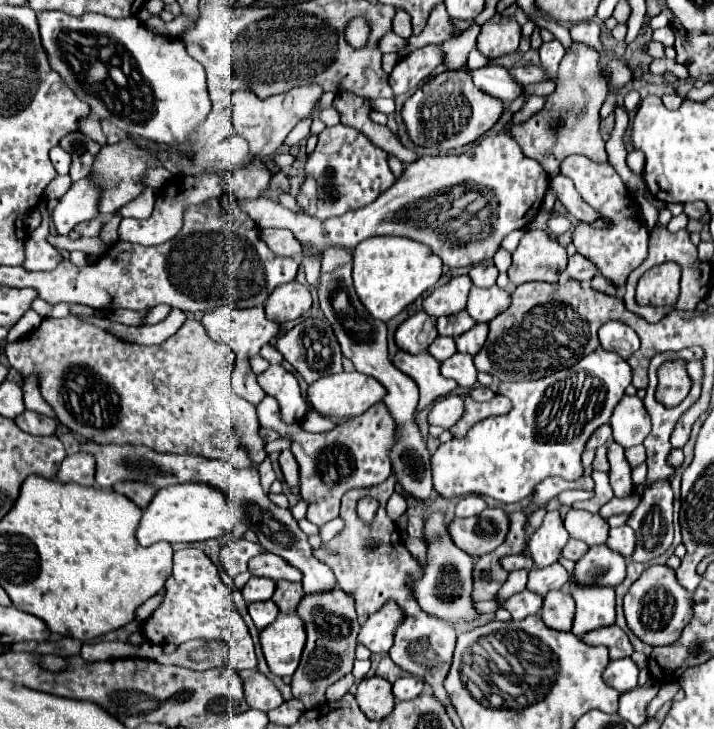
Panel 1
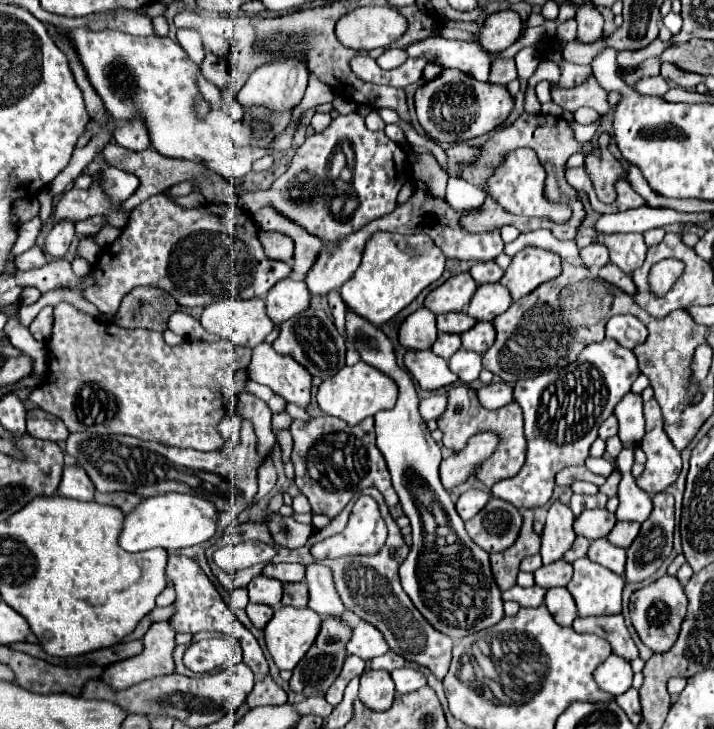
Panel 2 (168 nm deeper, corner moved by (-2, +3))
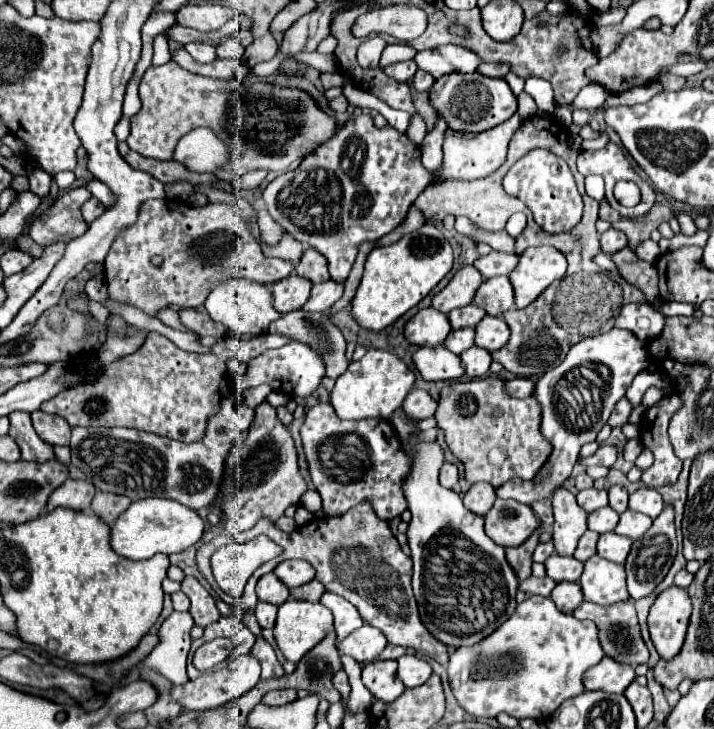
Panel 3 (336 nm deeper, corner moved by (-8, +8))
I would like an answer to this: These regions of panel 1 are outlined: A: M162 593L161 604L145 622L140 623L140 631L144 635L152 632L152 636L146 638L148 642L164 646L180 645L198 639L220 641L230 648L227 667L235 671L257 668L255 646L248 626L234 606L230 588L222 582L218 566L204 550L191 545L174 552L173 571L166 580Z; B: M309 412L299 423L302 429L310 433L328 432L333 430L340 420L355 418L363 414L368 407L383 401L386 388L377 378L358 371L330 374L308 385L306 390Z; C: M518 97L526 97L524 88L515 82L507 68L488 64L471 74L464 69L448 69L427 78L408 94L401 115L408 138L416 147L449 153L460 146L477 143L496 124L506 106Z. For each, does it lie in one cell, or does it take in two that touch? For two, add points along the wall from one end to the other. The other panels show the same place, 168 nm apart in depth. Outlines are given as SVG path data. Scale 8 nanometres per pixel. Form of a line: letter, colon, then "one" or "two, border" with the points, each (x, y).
A: one
B: two, border (310, 408), (324, 416), (338, 420)
C: two, border (471, 74), (470, 78), (478, 88), (487, 94), (494, 95), (505, 106)

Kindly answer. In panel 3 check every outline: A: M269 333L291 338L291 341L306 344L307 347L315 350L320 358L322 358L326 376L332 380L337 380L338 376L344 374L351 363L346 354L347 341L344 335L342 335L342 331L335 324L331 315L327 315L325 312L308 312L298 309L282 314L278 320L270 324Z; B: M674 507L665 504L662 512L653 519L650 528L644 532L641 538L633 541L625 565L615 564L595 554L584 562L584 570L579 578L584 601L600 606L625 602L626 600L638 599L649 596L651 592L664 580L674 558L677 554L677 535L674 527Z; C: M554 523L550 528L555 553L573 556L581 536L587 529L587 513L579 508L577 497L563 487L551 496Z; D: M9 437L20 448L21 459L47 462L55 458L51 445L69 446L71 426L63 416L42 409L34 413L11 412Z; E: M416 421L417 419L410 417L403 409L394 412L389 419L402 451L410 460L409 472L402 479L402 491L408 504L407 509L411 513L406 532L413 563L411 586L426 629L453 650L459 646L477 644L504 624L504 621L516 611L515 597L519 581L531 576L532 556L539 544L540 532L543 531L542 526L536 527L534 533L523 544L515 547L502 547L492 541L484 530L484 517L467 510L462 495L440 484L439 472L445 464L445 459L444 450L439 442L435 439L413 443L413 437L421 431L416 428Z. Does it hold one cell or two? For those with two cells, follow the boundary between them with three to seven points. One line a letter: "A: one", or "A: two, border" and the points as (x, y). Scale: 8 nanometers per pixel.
A: one
B: two, border (625, 565), (626, 588), (631, 598)
C: one
D: two, border (31, 413), (30, 418), (33, 429), (50, 445)
E: two, border (505, 547), (505, 559), (518, 581)

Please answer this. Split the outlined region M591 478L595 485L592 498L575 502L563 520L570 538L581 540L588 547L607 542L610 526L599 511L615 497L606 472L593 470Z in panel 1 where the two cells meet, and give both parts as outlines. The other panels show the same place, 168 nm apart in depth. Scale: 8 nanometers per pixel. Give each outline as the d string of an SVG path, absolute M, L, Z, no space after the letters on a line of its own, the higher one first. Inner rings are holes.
M593 470L591 472L592 481L594 481L594 490L592 498L586 501L575 502L571 508L586 510L593 514L599 513L600 508L607 502L610 502L615 494L612 491L609 483L609 476L606 472Z
M571 508L563 521L570 538L581 540L588 547L592 547L607 542L610 526L606 520L600 513L593 514L586 510Z

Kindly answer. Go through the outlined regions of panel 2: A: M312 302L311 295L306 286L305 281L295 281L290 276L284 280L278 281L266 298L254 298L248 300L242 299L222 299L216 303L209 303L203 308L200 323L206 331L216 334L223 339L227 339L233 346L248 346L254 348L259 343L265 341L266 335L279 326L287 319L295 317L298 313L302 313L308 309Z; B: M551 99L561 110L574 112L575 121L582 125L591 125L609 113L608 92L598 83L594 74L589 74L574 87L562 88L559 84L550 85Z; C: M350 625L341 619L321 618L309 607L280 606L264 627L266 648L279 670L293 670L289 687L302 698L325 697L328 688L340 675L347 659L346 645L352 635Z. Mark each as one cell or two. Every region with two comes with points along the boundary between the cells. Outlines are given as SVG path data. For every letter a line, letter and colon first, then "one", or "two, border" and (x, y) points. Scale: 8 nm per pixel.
A: two, border (264, 299), (267, 316), (275, 325)
B: two, border (574, 112), (579, 107), (587, 106), (593, 108), (602, 116)
C: two, border (323, 618), (313, 643), (293, 667), (293, 670)

